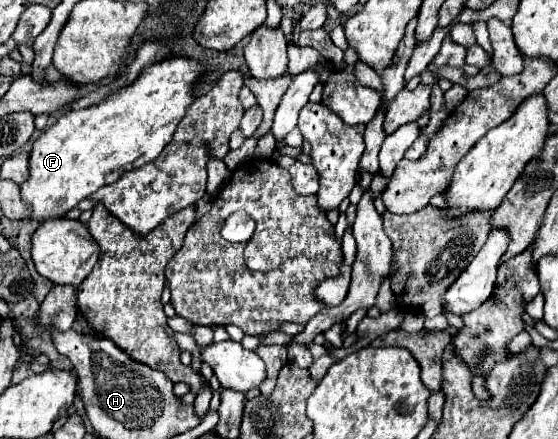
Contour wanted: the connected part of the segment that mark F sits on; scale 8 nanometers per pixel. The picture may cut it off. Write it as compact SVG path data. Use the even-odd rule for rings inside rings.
M161 60L145 68L131 86L113 92L107 100L103 100L103 104L83 110L69 110L51 128L43 130L43 134L33 142L29 156L29 178L19 186L21 200L31 210L29 220L45 222L49 218L63 218L69 210L77 208L81 200L97 192L101 186L117 182L123 172L155 160L167 146L167 142L171 142L175 126L183 118L187 106L195 100L193 82L201 72L203 68L195 60Z

